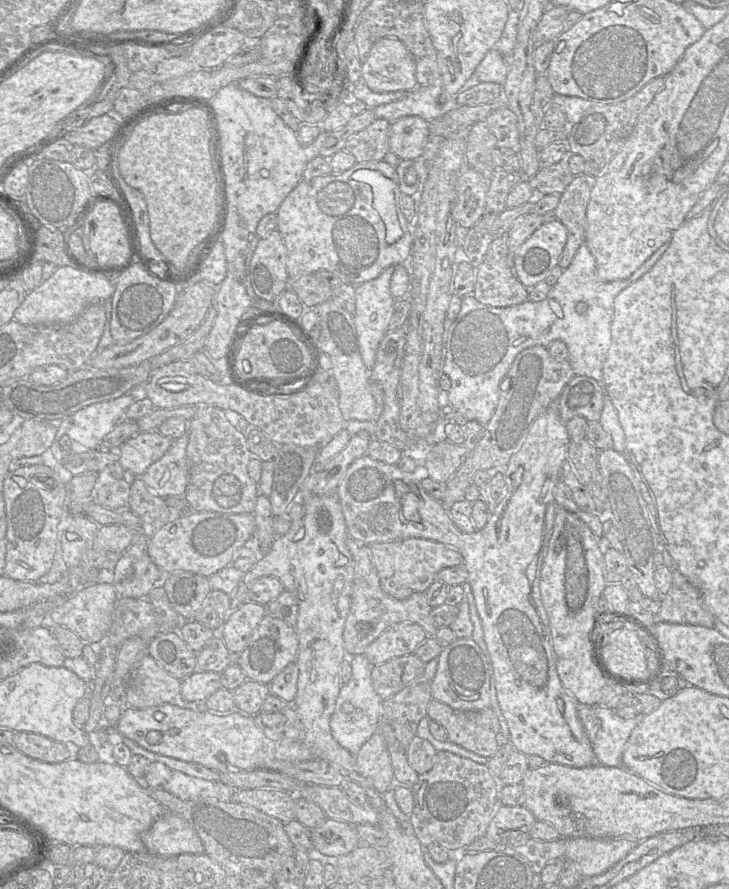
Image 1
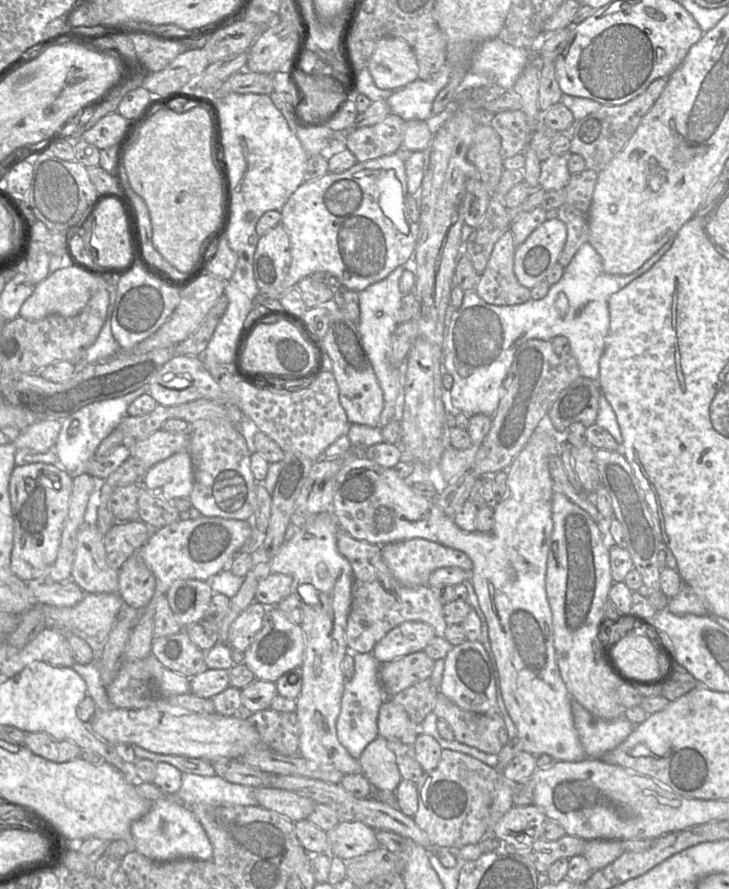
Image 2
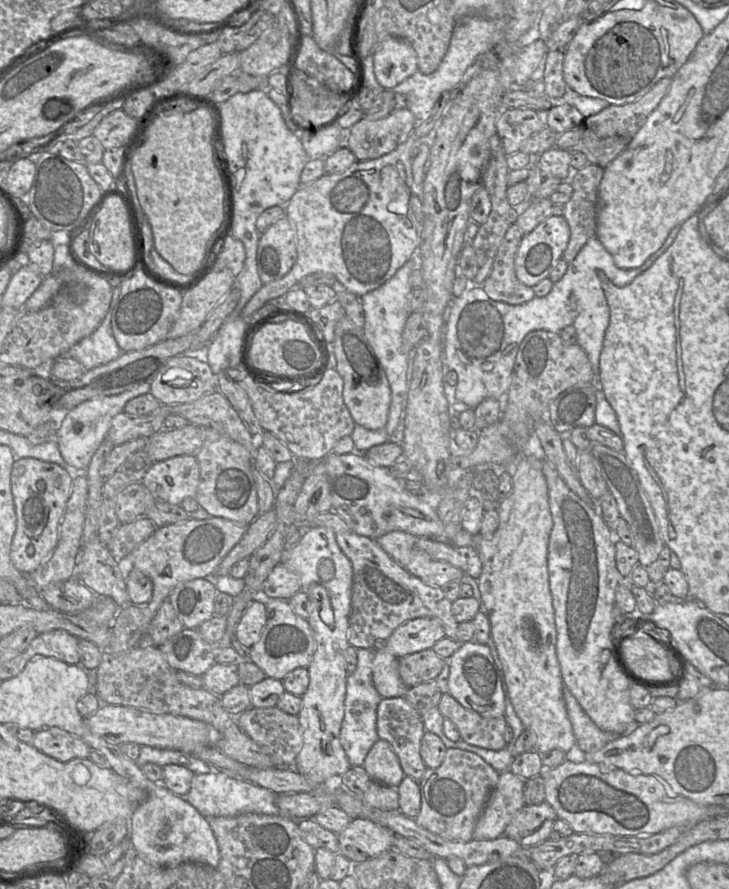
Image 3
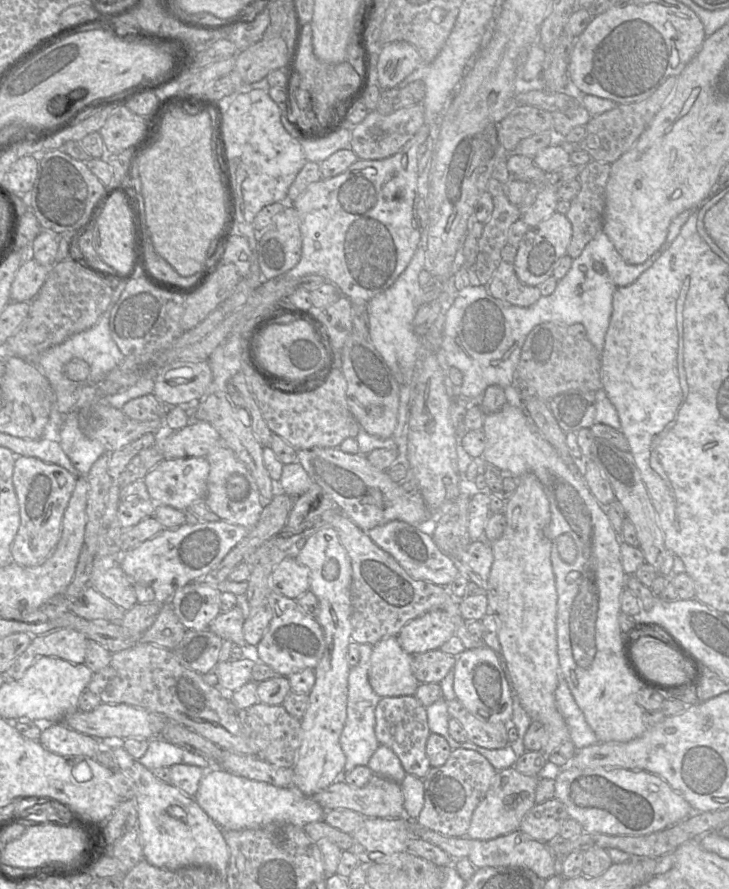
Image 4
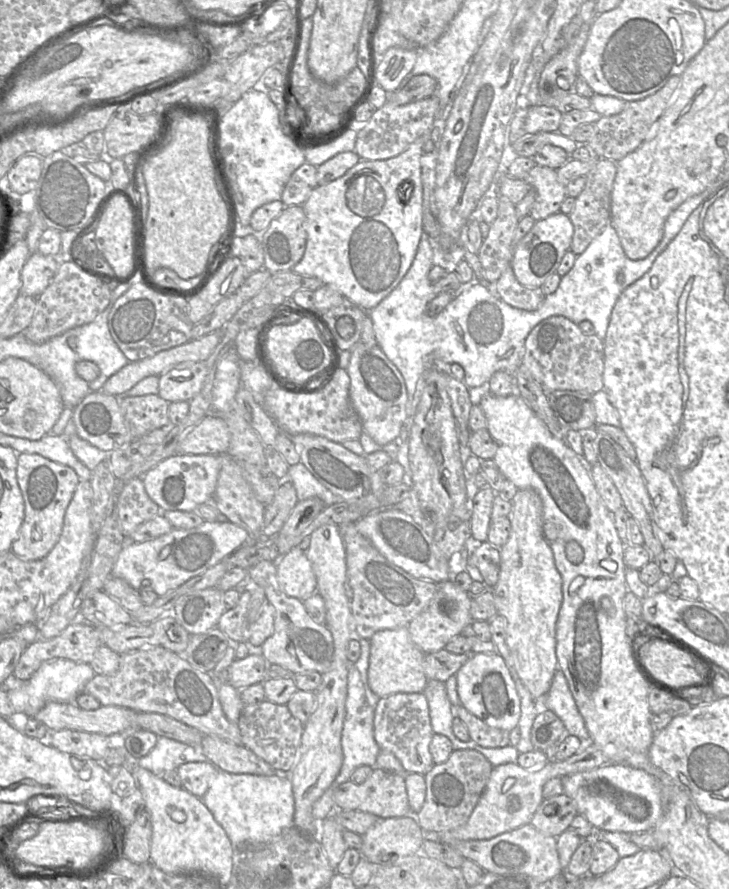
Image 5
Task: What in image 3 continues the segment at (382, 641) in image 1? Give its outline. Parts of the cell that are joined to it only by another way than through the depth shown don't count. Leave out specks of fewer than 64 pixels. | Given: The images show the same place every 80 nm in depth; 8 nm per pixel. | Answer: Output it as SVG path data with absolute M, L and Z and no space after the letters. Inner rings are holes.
M420 617L397 627L381 645L397 658L431 649L444 638L442 622L434 617Z

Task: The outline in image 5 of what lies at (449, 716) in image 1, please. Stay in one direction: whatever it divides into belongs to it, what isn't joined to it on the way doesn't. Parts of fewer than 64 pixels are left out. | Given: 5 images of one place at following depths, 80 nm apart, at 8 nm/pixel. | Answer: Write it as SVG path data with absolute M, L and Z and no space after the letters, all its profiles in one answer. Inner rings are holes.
M453 705L453 715L464 722L470 739L478 745L485 748L499 748L510 745L509 732L487 725L462 705Z

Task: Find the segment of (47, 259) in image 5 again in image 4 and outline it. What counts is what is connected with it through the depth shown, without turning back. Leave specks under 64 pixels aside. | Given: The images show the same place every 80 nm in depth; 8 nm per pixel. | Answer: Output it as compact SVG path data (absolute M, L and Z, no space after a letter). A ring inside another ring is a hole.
M34 259L21 264L11 285L10 300L30 303L39 293L48 273L49 268Z

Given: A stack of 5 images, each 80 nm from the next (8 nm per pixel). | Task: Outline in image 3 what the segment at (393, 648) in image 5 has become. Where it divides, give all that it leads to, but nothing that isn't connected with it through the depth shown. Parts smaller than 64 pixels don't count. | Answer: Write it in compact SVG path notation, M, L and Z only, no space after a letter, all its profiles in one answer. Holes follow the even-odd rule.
M382 645L374 650L373 685L382 698L404 697L410 688L399 675L399 658Z

